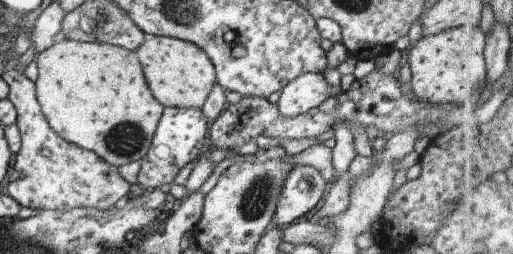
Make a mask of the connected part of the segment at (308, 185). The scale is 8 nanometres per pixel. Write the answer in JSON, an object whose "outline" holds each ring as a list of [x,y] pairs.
{"outline":[[[294,165],[289,175],[283,179],[273,225],[280,228],[295,219],[307,215],[321,199],[327,189],[327,181],[313,166]]]}

